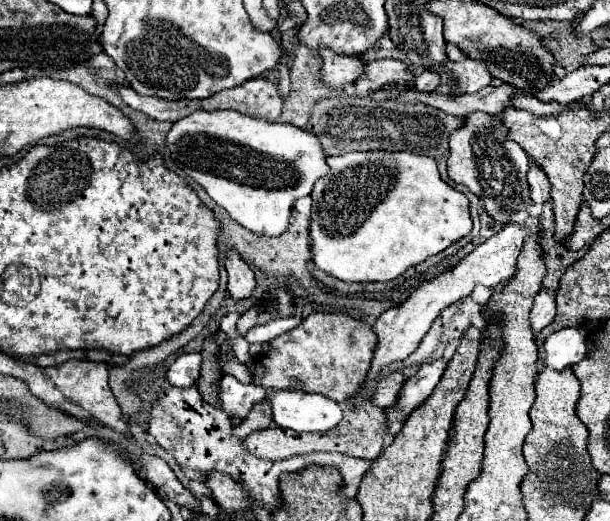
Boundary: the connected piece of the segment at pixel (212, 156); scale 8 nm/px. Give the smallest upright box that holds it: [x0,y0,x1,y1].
[166,110,330,236]

